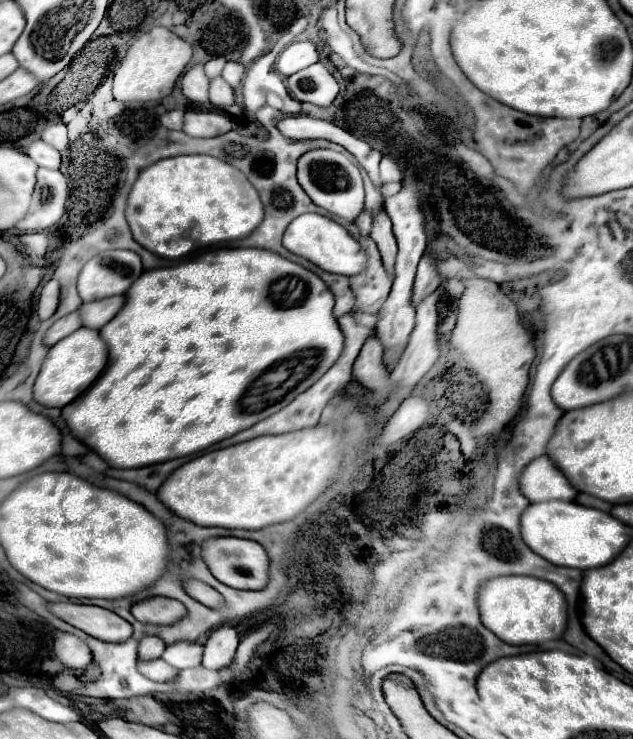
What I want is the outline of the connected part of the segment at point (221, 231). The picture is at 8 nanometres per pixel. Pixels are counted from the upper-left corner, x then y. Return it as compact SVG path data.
M174 156L144 168L134 182L126 220L134 240L152 254L178 260L198 248L248 236L264 218L258 192L246 176L214 156Z

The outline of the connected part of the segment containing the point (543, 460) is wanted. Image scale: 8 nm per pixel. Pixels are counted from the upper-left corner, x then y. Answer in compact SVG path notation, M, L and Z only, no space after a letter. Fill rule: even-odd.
M548 456L534 458L518 478L518 484L522 488L522 494L530 502L542 502L542 500L574 500L576 490L570 486L566 476L550 462Z

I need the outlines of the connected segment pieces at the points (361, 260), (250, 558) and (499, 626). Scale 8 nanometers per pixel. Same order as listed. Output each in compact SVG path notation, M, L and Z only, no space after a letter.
M302 214L302 216L294 218L284 232L282 246L288 252L292 252L332 274L354 276L366 268L366 254L364 254L362 246L344 230L344 226L340 226L338 222L334 222L326 216L320 216L320 214Z
M210 538L202 542L202 560L212 576L226 586L238 590L260 590L268 584L268 554L254 540L242 538Z
M496 576L478 590L478 610L482 624L506 644L544 644L558 640L566 630L566 598L546 580L534 576Z

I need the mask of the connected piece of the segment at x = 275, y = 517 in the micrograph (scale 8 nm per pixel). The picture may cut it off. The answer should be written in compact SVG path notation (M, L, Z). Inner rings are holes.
M330 426L306 428L300 432L288 432L280 436L258 436L254 440L228 446L222 450L206 452L180 468L176 468L158 488L156 496L184 520L190 520L198 526L220 526L220 528L244 528L244 530L260 530L270 524L286 522L306 510L334 480L338 472L342 452L340 438L336 438L338 430Z

